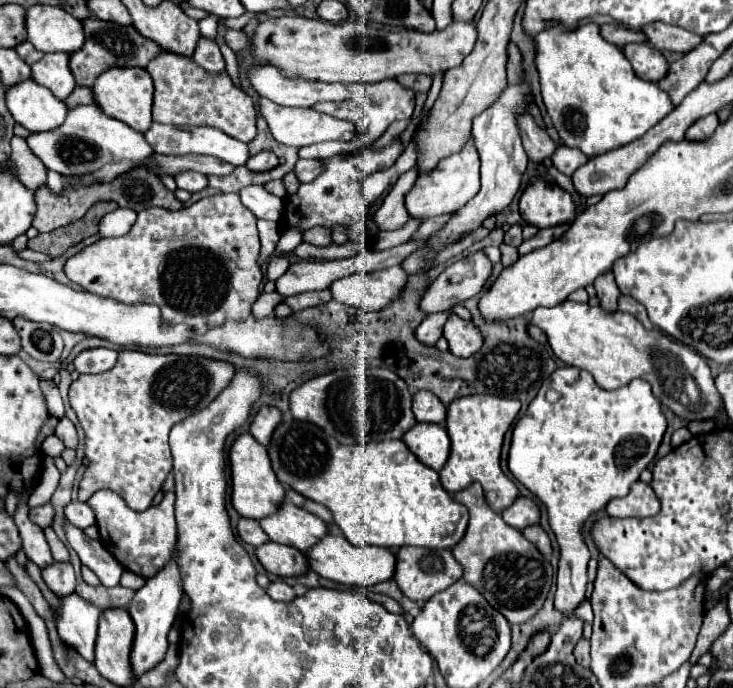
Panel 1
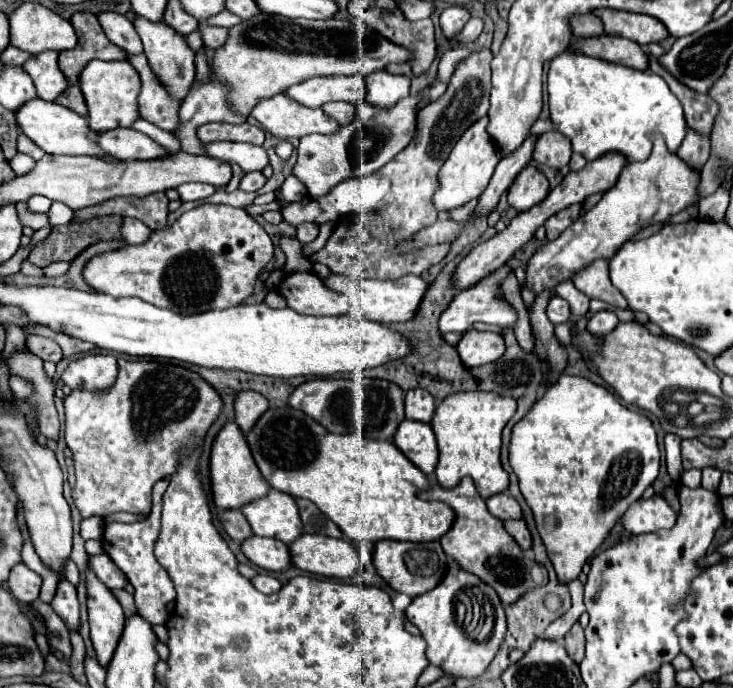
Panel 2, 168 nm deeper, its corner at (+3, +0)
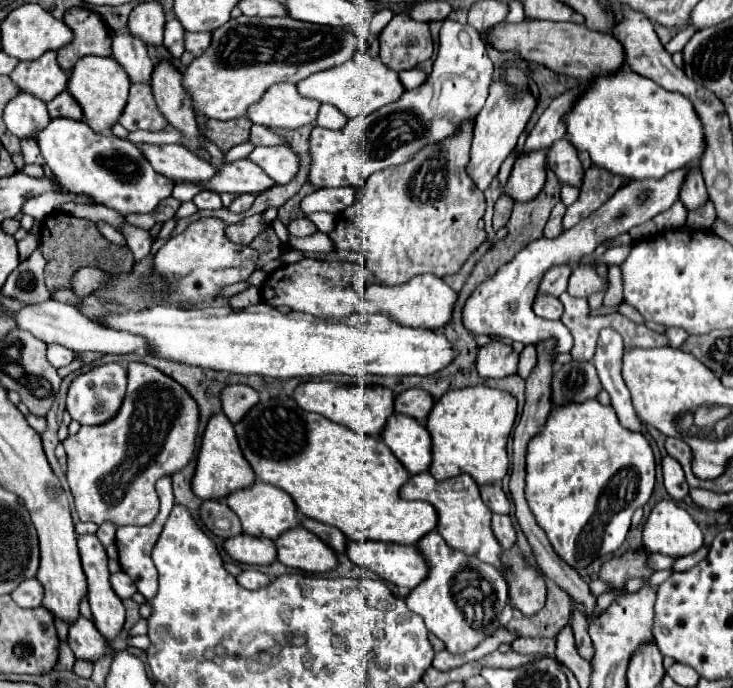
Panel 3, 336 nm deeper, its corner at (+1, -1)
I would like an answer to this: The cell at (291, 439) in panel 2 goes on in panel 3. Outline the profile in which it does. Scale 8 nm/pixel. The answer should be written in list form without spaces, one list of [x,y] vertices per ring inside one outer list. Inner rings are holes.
[[[275,396],[257,402],[245,418],[235,424],[235,432],[241,452],[255,470],[257,480],[285,490],[303,516],[339,528],[349,540],[383,540],[413,546],[437,526],[437,512],[431,504],[399,498],[399,488],[407,482],[409,474],[381,438],[361,436],[319,414],[301,412],[289,396]]]

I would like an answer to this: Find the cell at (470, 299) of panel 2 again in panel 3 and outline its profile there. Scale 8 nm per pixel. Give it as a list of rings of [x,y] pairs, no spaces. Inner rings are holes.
[[[689,168],[669,172],[661,180],[631,180],[607,204],[603,204],[597,212],[593,212],[587,220],[579,222],[571,230],[565,230],[559,238],[555,238],[555,240],[541,238],[541,240],[531,242],[507,266],[499,268],[499,272],[493,278],[483,282],[473,292],[473,296],[467,300],[467,304],[463,308],[465,328],[471,330],[475,336],[485,334],[485,336],[511,338],[525,346],[527,344],[539,346],[545,340],[555,340],[553,350],[557,354],[569,352],[573,346],[571,332],[567,332],[567,328],[563,324],[559,324],[559,320],[557,322],[543,320],[543,318],[535,316],[535,312],[531,310],[531,302],[537,296],[543,274],[553,266],[563,266],[563,264],[575,266],[583,256],[591,254],[605,240],[621,236],[627,230],[631,230],[633,226],[645,224],[653,216],[669,210],[675,204],[675,200],[679,198],[679,188],[685,180],[687,170]],[[641,196],[645,196],[645,200],[641,200]]]

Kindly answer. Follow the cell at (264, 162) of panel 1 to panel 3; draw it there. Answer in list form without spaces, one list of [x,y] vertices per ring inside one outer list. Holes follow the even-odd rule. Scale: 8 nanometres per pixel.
[[[243,194],[243,196],[239,196],[237,200],[233,200],[233,204],[229,206],[229,210],[235,212],[235,214],[245,212],[245,210],[253,204],[253,200],[255,200],[255,196],[251,196],[251,194]]]

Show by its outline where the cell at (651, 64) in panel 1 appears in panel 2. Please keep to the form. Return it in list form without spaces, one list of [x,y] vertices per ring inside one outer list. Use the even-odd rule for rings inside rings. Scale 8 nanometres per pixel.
[[[601,35],[591,39],[577,39],[575,43],[571,43],[571,47],[577,47],[585,55],[607,59],[633,69],[641,69],[641,71],[649,69],[649,55],[641,49],[639,43],[633,43],[631,39]]]

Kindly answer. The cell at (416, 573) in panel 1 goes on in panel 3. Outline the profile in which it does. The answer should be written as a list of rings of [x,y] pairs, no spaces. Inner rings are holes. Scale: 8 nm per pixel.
[[[349,542],[347,556],[405,592],[423,582],[429,572],[427,562],[417,548],[403,544]]]

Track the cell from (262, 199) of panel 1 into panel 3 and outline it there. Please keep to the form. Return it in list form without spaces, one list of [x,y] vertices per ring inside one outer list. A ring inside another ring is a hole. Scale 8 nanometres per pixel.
[[[315,232],[309,238],[293,238],[291,236],[289,244],[303,254],[329,254],[329,252],[333,252],[333,242],[323,232]]]

